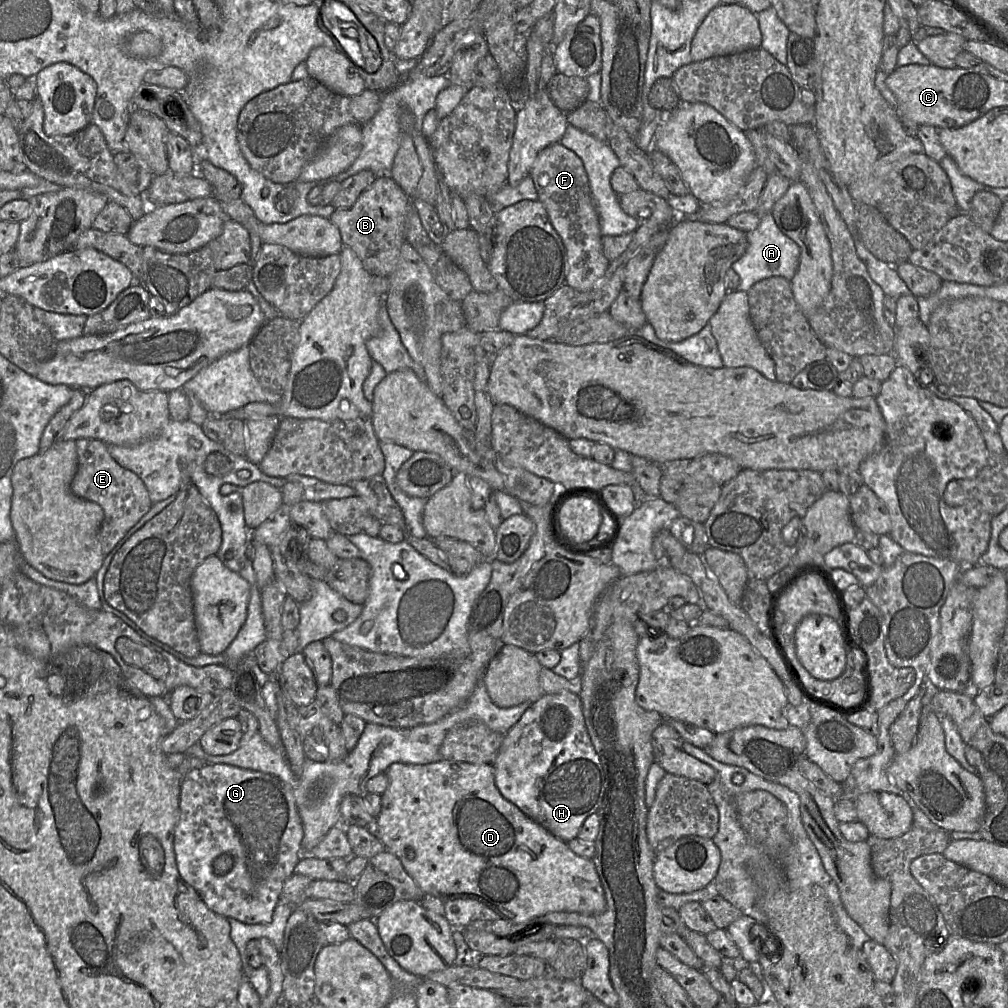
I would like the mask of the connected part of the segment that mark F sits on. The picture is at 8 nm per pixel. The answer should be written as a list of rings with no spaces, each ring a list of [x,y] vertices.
[[[557,142],[538,154],[530,175],[538,193],[538,200],[544,205],[566,250],[568,271],[565,285],[579,291],[592,289],[605,274],[610,261],[603,254],[599,218],[582,160]]]

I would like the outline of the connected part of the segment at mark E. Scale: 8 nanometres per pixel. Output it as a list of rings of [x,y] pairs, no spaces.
[[[79,438],[75,442],[78,467],[71,489],[76,496],[95,502],[103,509],[104,519],[99,531],[99,540],[105,557],[150,510],[152,501],[144,482],[110,455],[107,444],[92,438]]]

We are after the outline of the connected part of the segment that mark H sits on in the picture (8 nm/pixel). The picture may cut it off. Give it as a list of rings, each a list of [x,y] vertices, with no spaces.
[[[576,692],[544,694],[531,704],[506,733],[491,765],[494,768],[495,785],[502,796],[565,843],[577,838],[584,821],[601,806],[606,788],[605,774],[587,732],[581,701]]]

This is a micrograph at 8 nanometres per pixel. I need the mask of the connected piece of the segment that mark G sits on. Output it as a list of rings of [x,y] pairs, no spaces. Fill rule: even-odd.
[[[205,764],[201,768],[189,771],[180,783],[179,819],[174,831],[174,852],[181,877],[199,894],[206,906],[226,918],[234,918],[246,924],[268,924],[271,922],[284,882],[294,874],[294,869],[302,859],[301,842],[303,825],[298,813],[291,786],[276,776],[263,772],[247,770],[223,764]],[[222,854],[232,856],[234,865],[225,875],[216,875],[213,871],[214,860]]]

